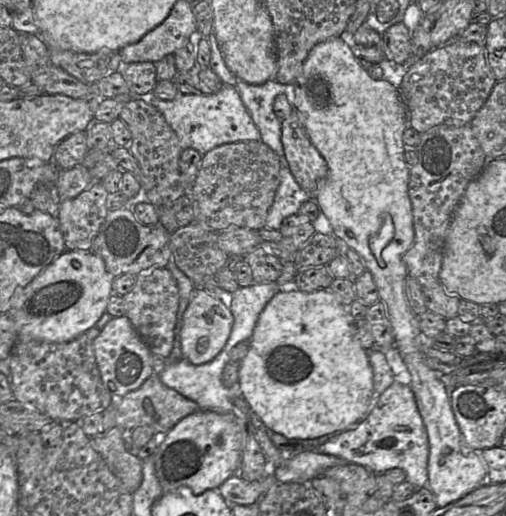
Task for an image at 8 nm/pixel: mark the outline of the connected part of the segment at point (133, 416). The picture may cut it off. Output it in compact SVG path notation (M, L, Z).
M153 373L136 390L130 391L114 400L116 425L123 430L132 430L139 426L150 426L156 435L165 435L184 417L198 411L198 404L176 390L164 385L158 374Z

